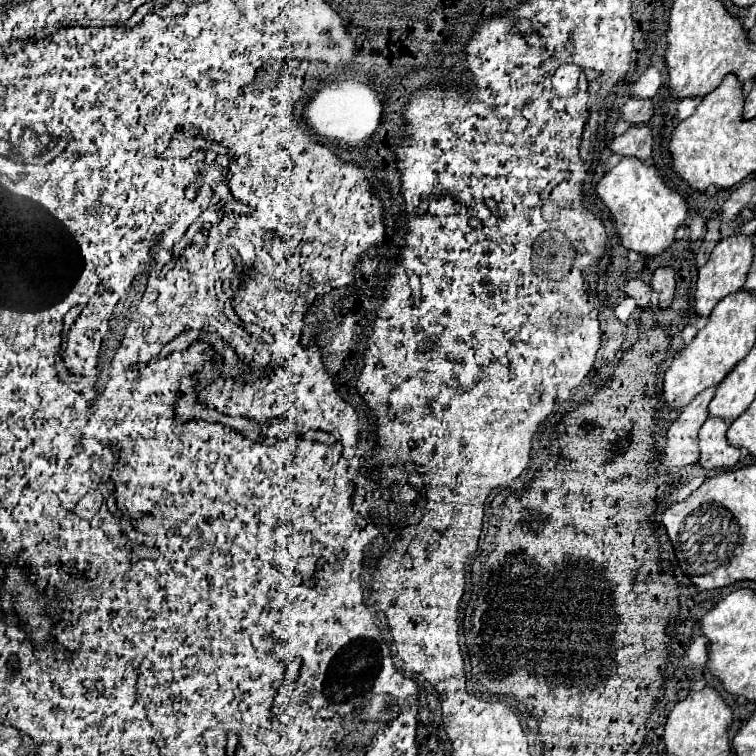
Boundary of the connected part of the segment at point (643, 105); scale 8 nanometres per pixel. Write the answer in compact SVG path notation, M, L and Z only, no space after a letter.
M627 100L619 108L619 120L627 124L645 124L653 116L653 100Z

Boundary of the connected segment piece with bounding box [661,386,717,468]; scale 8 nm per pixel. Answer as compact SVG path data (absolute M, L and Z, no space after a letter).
M715 386L697 394L697 398L681 410L679 418L667 430L667 444L663 448L661 464L667 468L683 468L695 464L699 458L697 432L707 420L707 402L715 394Z

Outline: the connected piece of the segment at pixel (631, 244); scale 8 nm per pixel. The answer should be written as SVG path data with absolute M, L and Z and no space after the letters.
M621 158L621 162L599 180L595 192L613 216L623 248L647 258L665 252L673 244L675 230L687 218L687 202L683 196L675 194L661 180L655 166L645 166L637 158Z

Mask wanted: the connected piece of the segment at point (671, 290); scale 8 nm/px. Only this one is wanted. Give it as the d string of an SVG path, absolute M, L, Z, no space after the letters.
M657 268L653 272L653 280L651 280L651 288L659 294L659 308L669 308L673 294L675 294L675 272L673 268Z

